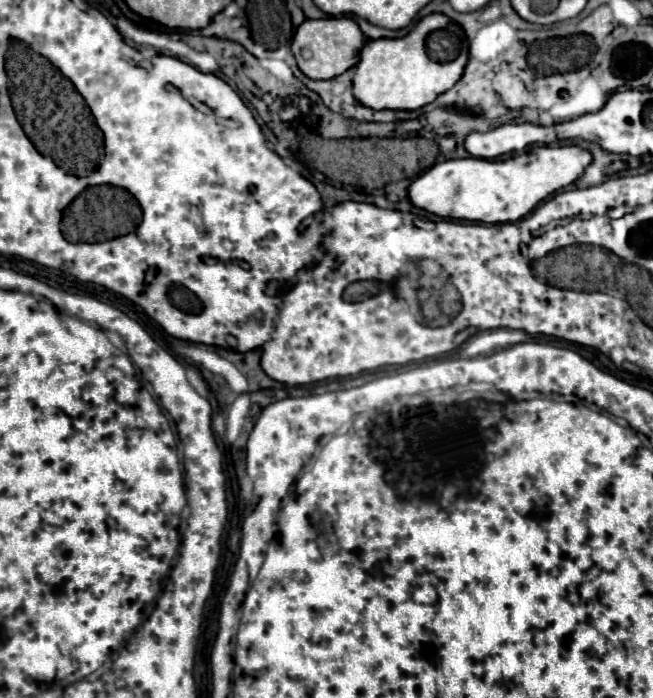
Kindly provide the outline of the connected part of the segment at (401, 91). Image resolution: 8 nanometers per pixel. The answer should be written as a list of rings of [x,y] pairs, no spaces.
[[[432,13],[418,21],[418,25],[402,39],[376,39],[366,41],[360,51],[360,61],[352,79],[352,93],[356,101],[370,109],[392,109],[392,111],[416,111],[432,103],[440,93],[452,89],[462,77],[468,57],[456,57],[448,65],[428,61],[426,38],[432,29],[444,29],[448,17]]]

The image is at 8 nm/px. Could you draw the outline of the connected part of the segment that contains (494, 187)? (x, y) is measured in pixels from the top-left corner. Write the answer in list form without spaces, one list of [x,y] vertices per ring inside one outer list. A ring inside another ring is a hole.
[[[578,145],[534,147],[504,161],[448,159],[432,165],[408,187],[414,207],[444,219],[466,219],[480,223],[510,223],[528,215],[540,201],[574,183],[592,163],[592,155]]]

